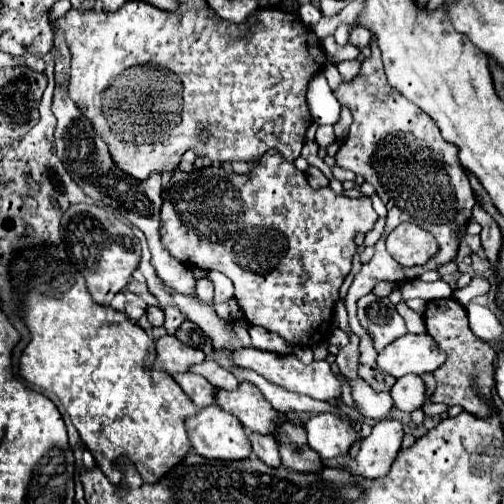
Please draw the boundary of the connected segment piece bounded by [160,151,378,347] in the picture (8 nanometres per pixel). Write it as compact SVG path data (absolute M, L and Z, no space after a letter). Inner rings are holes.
M266 151L266 155L262 155L262 159L258 161L258 167L252 169L250 175L238 175L238 173L226 173L220 165L212 165L208 169L200 169L196 173L184 173L184 171L174 171L168 189L162 193L164 205L162 205L162 243L164 247L172 253L172 257L176 257L178 261L182 261L186 267L192 269L204 269L204 271L220 271L226 273L226 277L234 283L234 297L238 299L246 321L250 325L260 325L272 333L278 333L282 339L286 339L290 345L298 345L298 347L314 347L322 341L326 341L328 331L332 327L332 315L334 315L334 307L338 301L338 289L344 283L346 275L352 269L352 257L356 253L356 243L354 237L358 233L368 233L372 231L374 223L378 221L376 211L372 209L372 201L366 195L360 195L358 199L350 199L344 195L336 195L330 187L324 189L312 189L306 181L306 175L294 167L294 163L282 159L282 155L278 155L278 151Z

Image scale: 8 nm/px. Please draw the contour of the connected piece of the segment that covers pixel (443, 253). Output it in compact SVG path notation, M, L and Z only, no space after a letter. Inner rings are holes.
M374 41L370 49L372 49L372 55L370 59L362 63L358 77L342 83L336 91L338 101L350 107L354 123L350 125L350 131L334 159L336 159L336 165L350 169L356 175L362 175L370 185L374 185L378 197L384 201L388 209L386 229L382 237L378 239L378 243L374 245L374 257L354 277L348 289L345 305L349 326L360 337L360 367L358 367L360 377L366 379L376 391L390 391L390 387L396 383L392 375L382 373L380 369L364 373L364 341L370 341L370 337L360 327L357 319L357 301L366 293L370 293L374 285L380 281L404 283L422 275L424 271L438 269L440 265L446 265L452 259L456 259L458 245L460 245L458 233L460 233L460 227L472 217L472 207L476 199L474 199L474 191L470 189L466 169L458 161L458 147L454 147L454 143L444 141L436 123L420 107L404 99L400 93L396 93L388 85L384 69L382 69L382 61L380 61L380 51L374 45ZM404 221L414 221L422 229L434 233L434 237L440 243L438 255L422 267L402 267L386 251L384 241L388 233Z

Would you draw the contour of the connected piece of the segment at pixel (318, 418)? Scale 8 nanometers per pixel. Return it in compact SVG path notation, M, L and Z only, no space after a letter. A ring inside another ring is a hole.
M336 413L314 415L306 423L306 433L308 433L308 445L314 451L318 451L322 459L334 459L346 455L352 443L358 439L350 423Z

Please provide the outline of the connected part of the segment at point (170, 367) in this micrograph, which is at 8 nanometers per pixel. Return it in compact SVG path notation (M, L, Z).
M164 335L156 339L156 351L158 357L154 367L166 371L168 375L186 373L194 363L202 363L206 359L206 355L200 349L192 349L172 335Z

